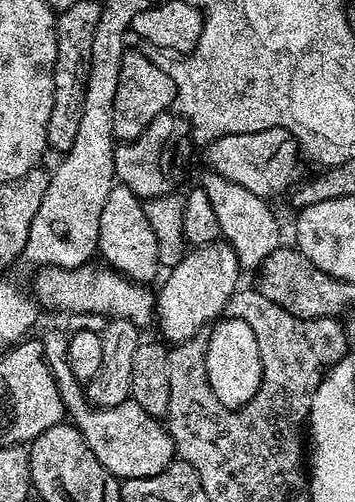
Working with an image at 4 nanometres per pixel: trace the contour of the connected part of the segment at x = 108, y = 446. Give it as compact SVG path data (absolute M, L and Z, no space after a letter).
M66 360L56 365L58 390L60 399L66 408L69 424L75 425L84 435L84 443L100 459L100 463L113 477L122 481L151 477L164 471L175 460L174 440L170 438L170 430L159 418L148 415L144 407L128 400L116 407L98 409L86 398L85 388L72 375Z

